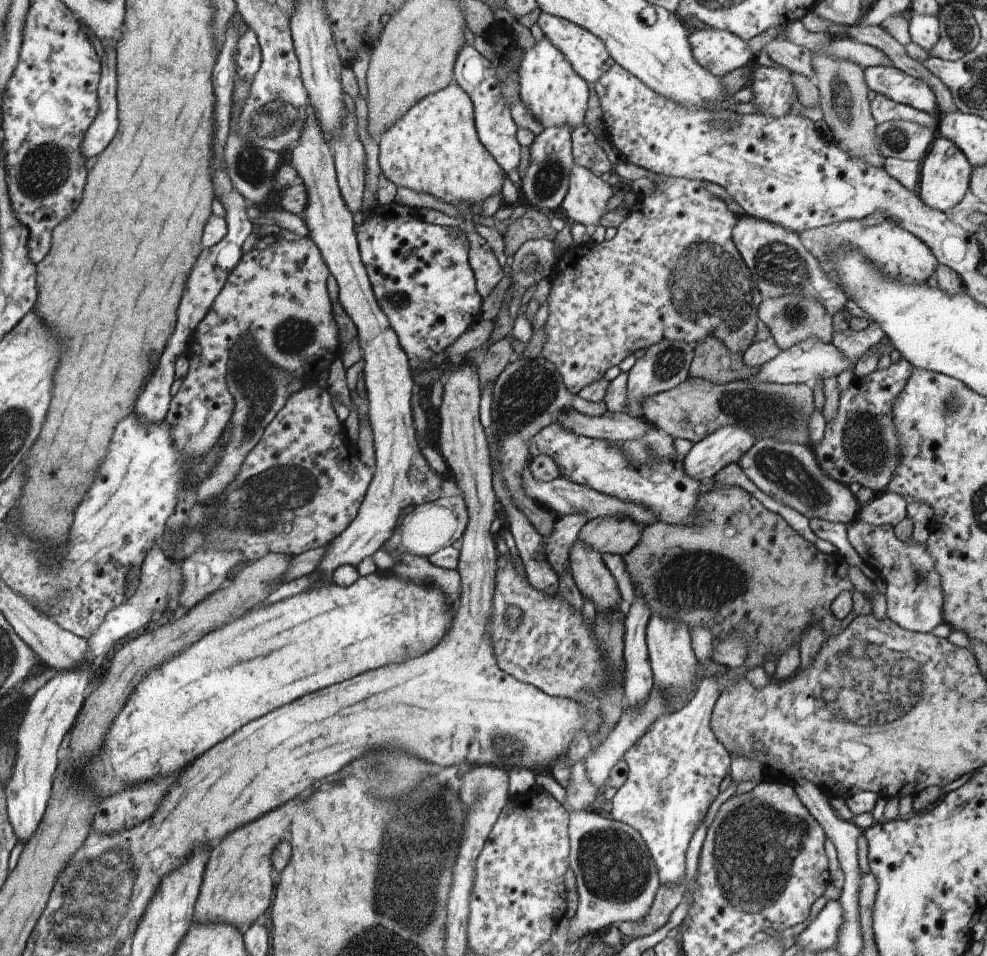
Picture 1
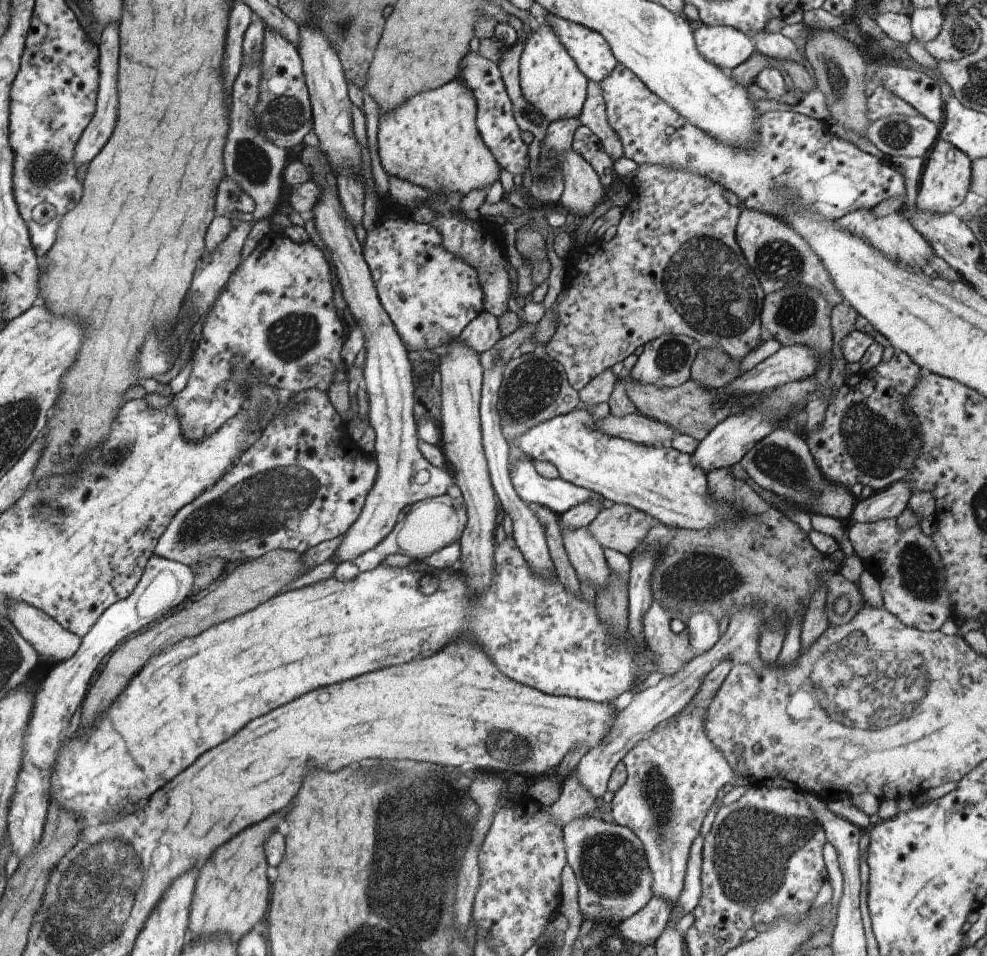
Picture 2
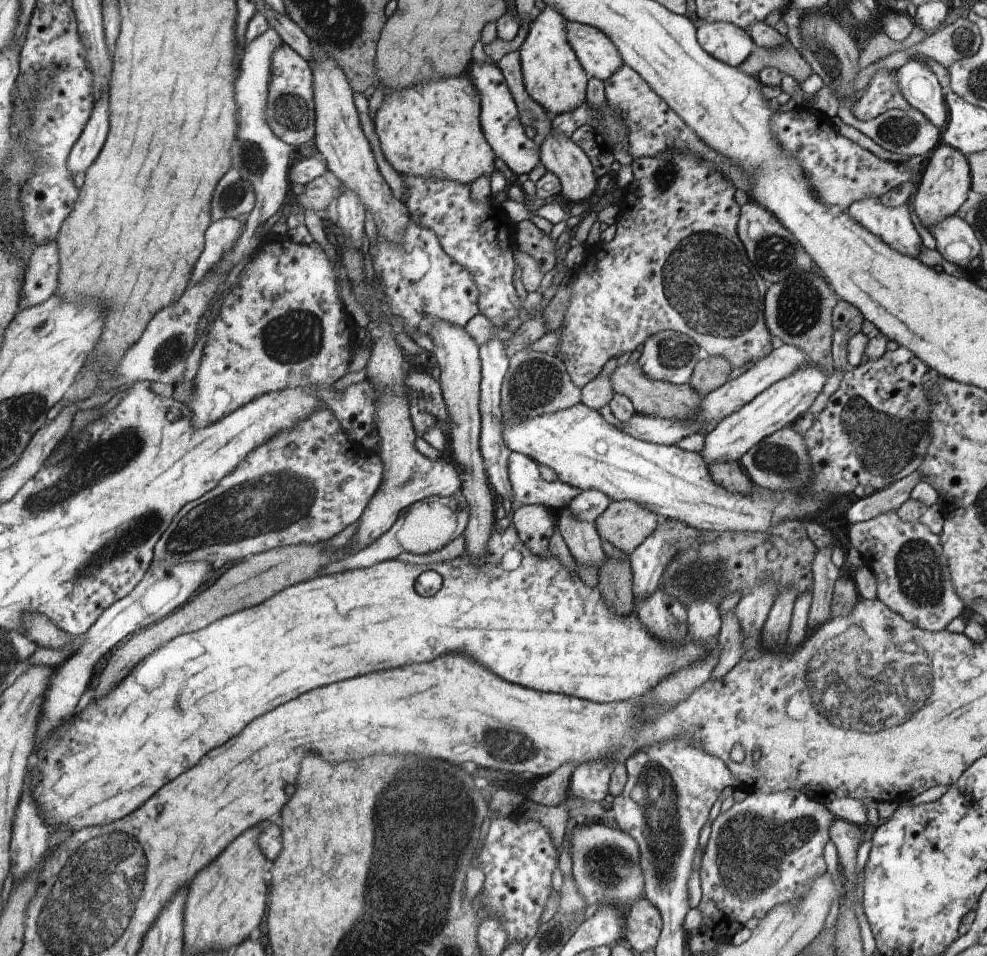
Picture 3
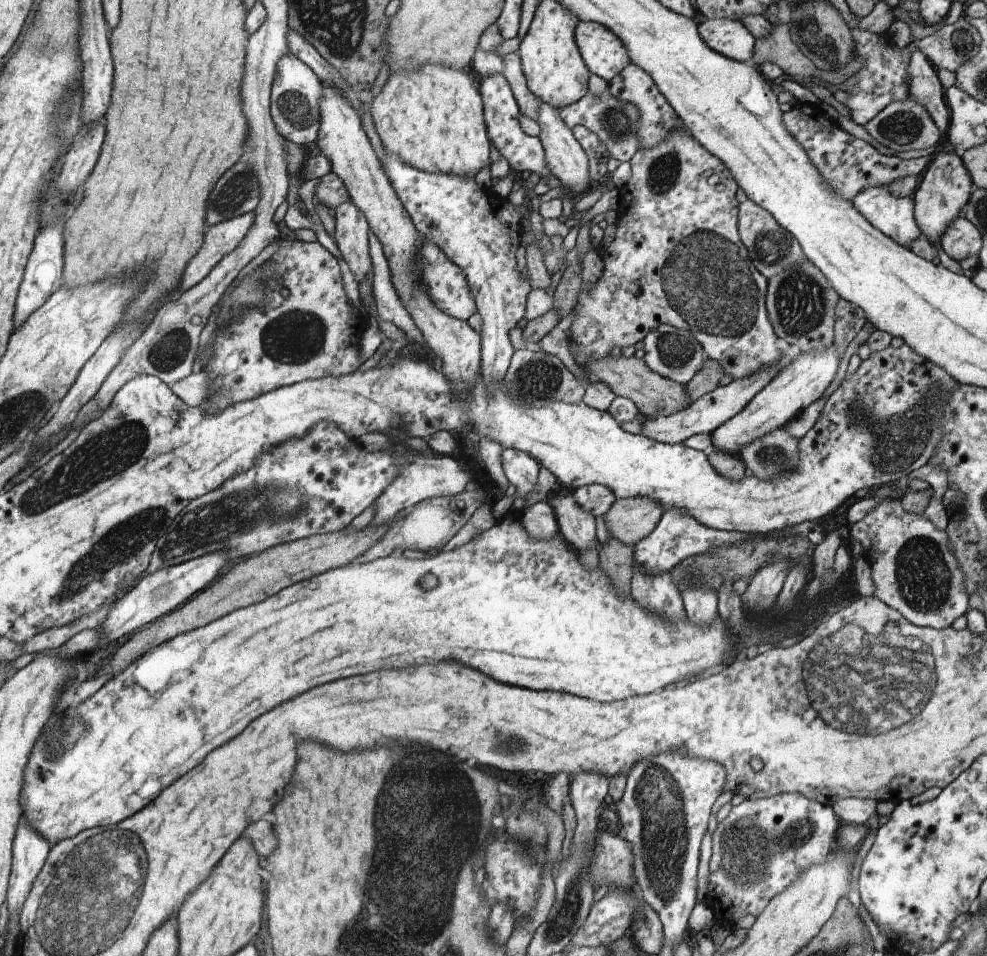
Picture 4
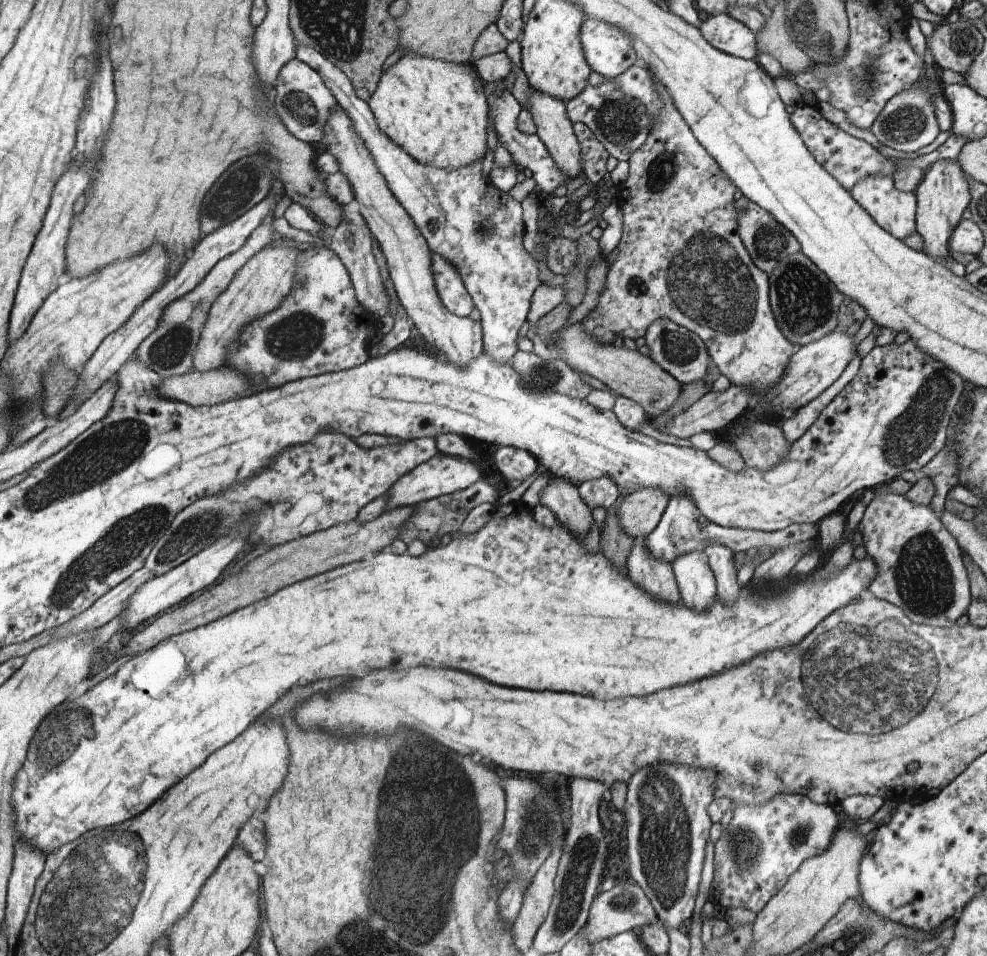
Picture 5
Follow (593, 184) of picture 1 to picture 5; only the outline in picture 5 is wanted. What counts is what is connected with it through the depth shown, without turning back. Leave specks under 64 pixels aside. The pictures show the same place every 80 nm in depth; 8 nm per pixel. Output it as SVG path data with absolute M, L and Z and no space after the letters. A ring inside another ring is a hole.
M533 90L532 96L529 99L528 110L532 113L534 122L536 123L539 139L546 145L557 169L565 174L566 180L576 178L582 174L583 158L581 146L575 135L573 124L567 117L565 102Z

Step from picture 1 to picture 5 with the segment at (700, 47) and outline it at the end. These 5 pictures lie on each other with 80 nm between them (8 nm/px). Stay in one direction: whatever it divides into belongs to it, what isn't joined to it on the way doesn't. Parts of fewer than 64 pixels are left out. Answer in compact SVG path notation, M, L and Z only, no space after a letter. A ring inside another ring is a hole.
M729 14L711 15L699 26L702 36L720 52L744 60L756 59L756 35Z

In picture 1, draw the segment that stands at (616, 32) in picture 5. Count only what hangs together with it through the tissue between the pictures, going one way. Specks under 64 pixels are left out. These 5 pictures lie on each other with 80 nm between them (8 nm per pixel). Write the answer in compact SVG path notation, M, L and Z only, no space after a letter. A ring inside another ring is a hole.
M542 12L537 20L538 26L542 29L544 37L568 59L576 74L580 75L586 82L596 82L614 63L606 45L595 34L592 34L585 27L578 26L569 20L564 20L548 13Z

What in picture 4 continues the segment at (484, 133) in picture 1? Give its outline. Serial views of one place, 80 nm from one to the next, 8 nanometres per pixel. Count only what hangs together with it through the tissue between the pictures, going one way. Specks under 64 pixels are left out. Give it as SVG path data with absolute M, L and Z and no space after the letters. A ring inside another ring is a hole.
M490 73L481 77L480 94L484 105L484 120L489 141L508 160L510 168L519 174L526 176L536 172L541 178L552 175L546 166L545 152L539 137L531 137L521 128L519 119L521 112L506 77L502 73Z

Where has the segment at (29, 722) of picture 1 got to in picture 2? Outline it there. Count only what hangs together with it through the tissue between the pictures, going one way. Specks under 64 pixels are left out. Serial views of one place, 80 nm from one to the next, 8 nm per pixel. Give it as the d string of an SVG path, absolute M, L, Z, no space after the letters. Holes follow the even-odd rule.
M152 556L131 596L118 601L106 610L96 621L91 632L86 637L81 637L82 644L78 652L68 660L52 667L45 679L37 686L30 724L23 736L22 769L19 772L18 784L15 786L15 794L11 798L7 816L8 837L11 840L12 850L20 861L35 849L43 836L47 822L48 798L51 793L50 774L60 746L60 734L72 720L82 700L85 700L88 682L92 682L94 672L100 666L102 658L108 656L130 634L140 632L148 624L166 616L172 608L180 608L190 601L194 580L195 571L190 566L161 556Z

